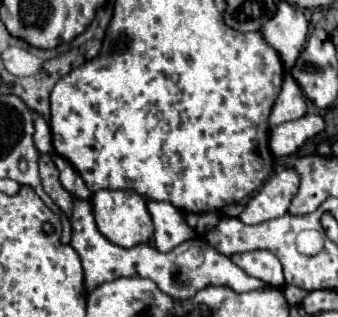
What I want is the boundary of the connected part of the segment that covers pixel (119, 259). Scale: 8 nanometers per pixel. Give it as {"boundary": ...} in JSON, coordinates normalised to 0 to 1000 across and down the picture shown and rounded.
{"boundary":[[[216,625],[216,669],[210,669],[210,707],[216,707],[216,751],[210,751],[210,776],[234,795],[240,808],[240,826],[246,826],[246,852],[251,852],[251,909],[257,921],[269,921],[275,909],[287,909],[293,896],[311,896],[322,883],[346,883],[358,871],[417,871],[417,877],[441,877],[453,883],[488,927],[500,927],[506,940],[518,946],[547,946],[547,940],[565,940],[583,915],[607,909],[612,896],[630,896],[630,902],[678,902],[689,909],[695,921],[737,921],[737,915],[760,915],[760,909],[778,909],[790,896],[778,896],[772,883],[725,864],[707,839],[695,839],[683,826],[683,814],[648,801],[618,763],[607,763],[601,751],[577,751],[577,757],[559,757],[559,763],[541,763],[530,770],[518,789],[482,801],[470,795],[464,782],[441,776],[441,770],[405,770],[393,782],[358,782],[334,763],[322,763],[281,713],[281,694],[275,694],[275,662],[269,662],[269,637],[263,631],[234,631],[234,625]]]}

